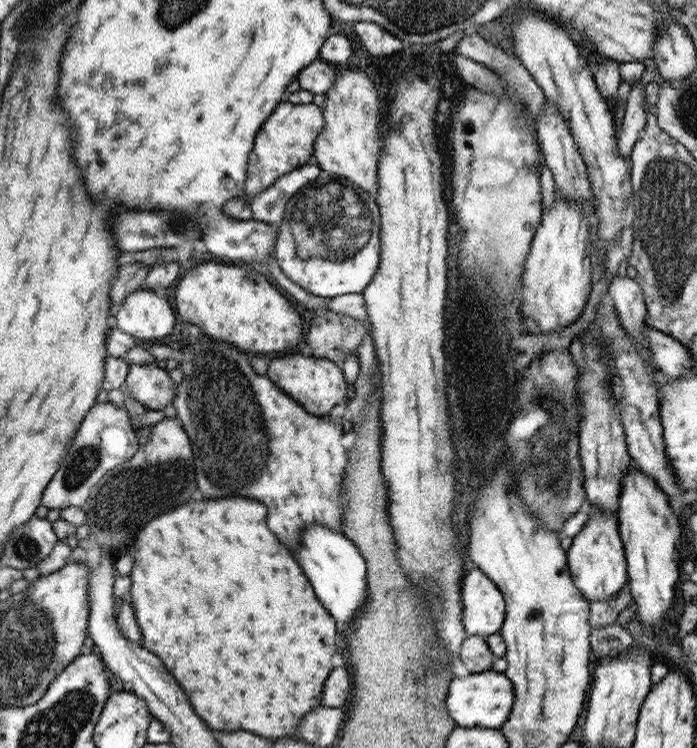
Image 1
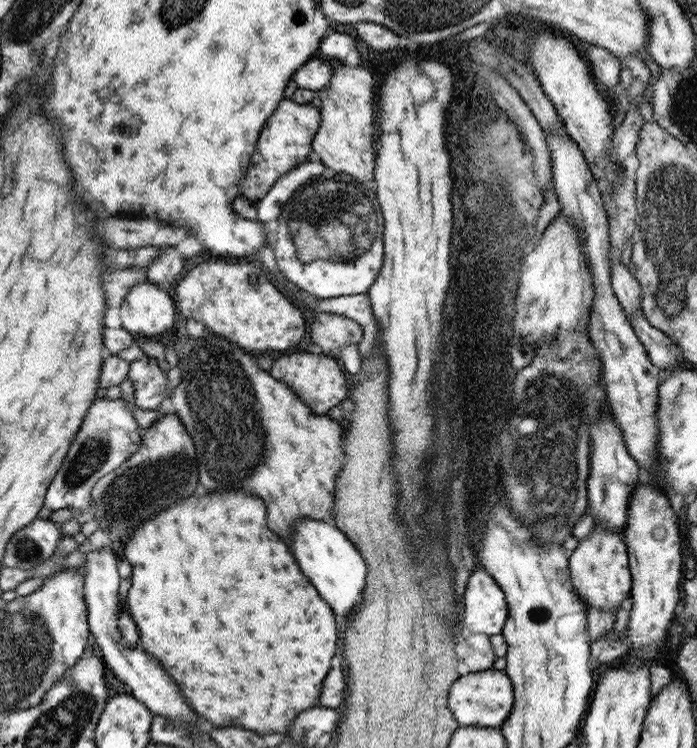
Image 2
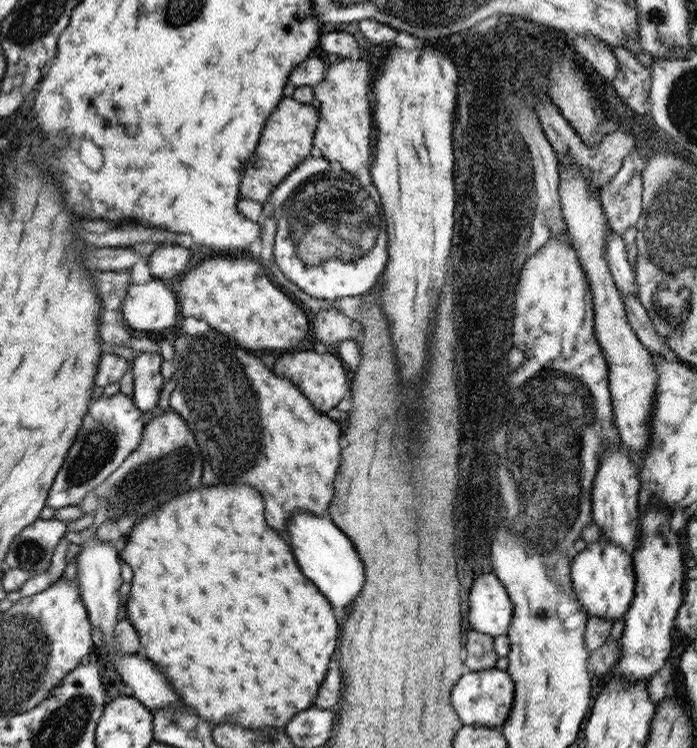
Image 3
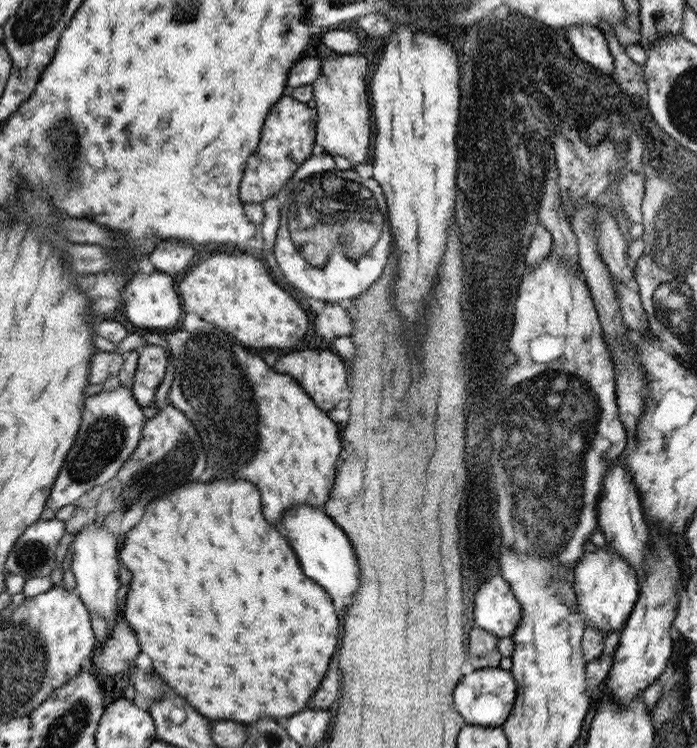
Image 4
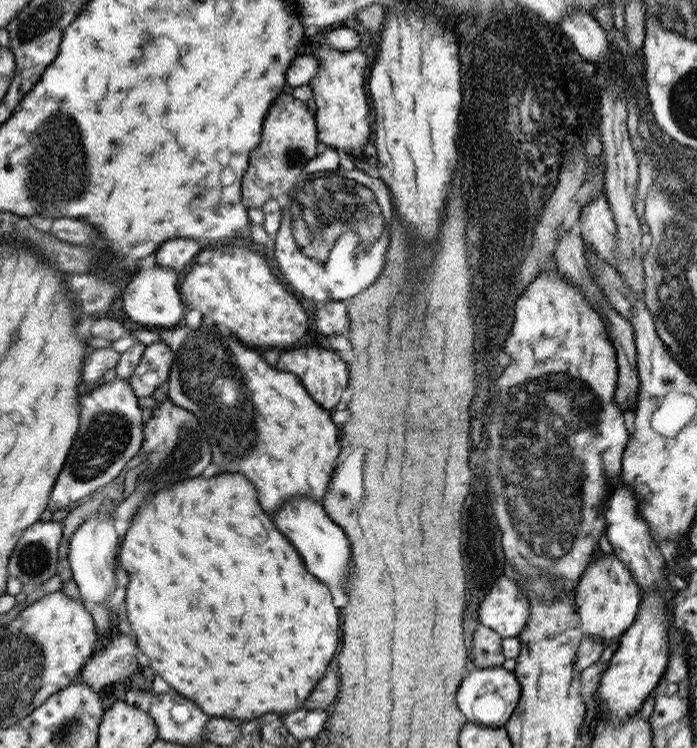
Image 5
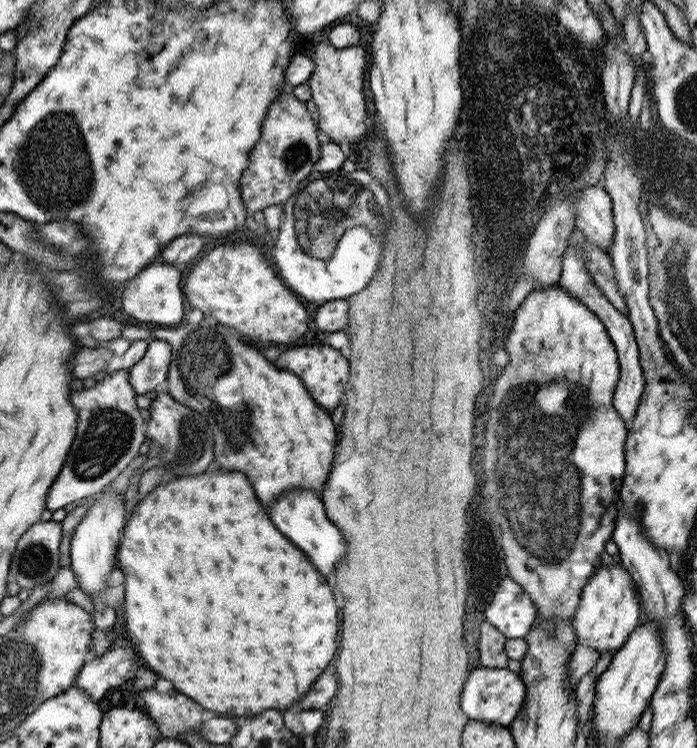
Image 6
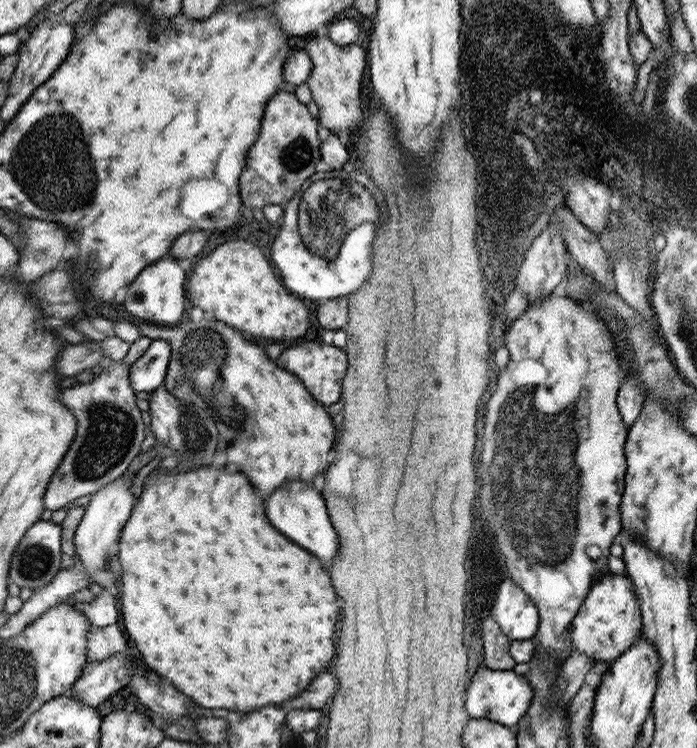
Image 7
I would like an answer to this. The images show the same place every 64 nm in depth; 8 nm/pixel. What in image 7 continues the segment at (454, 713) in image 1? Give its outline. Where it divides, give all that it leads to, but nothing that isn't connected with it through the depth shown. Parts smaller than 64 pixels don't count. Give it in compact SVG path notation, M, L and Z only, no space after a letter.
M488 668L476 671L466 689L465 709L472 718L484 718L491 722L514 728L526 714L533 697L533 688L526 675L513 670L491 670Z

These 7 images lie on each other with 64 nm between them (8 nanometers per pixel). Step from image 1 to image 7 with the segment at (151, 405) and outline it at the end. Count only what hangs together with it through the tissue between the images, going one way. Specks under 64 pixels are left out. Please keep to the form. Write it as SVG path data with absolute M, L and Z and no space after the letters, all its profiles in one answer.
M153 340L146 352L129 368L133 389L152 394L158 387L164 386L170 357L170 344L165 340Z

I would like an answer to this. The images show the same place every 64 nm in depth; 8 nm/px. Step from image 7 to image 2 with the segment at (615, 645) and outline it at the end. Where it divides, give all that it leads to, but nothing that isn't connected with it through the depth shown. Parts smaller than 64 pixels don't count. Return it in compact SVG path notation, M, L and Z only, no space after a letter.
M597 520L594 529L586 538L579 540L569 556L569 571L572 584L587 609L619 612L622 602L632 596L632 577L627 546L618 533L604 523L598 523Z

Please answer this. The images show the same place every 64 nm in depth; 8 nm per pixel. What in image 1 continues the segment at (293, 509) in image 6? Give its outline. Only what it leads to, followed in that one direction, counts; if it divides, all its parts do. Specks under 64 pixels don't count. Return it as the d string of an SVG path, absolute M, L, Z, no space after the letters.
M321 524L307 526L301 534L299 544L300 566L308 576L310 584L314 586L318 600L326 606L326 610L338 622L338 626L342 624L342 629L352 626L366 602L368 592L365 558L359 548L344 535L342 530L334 532Z

